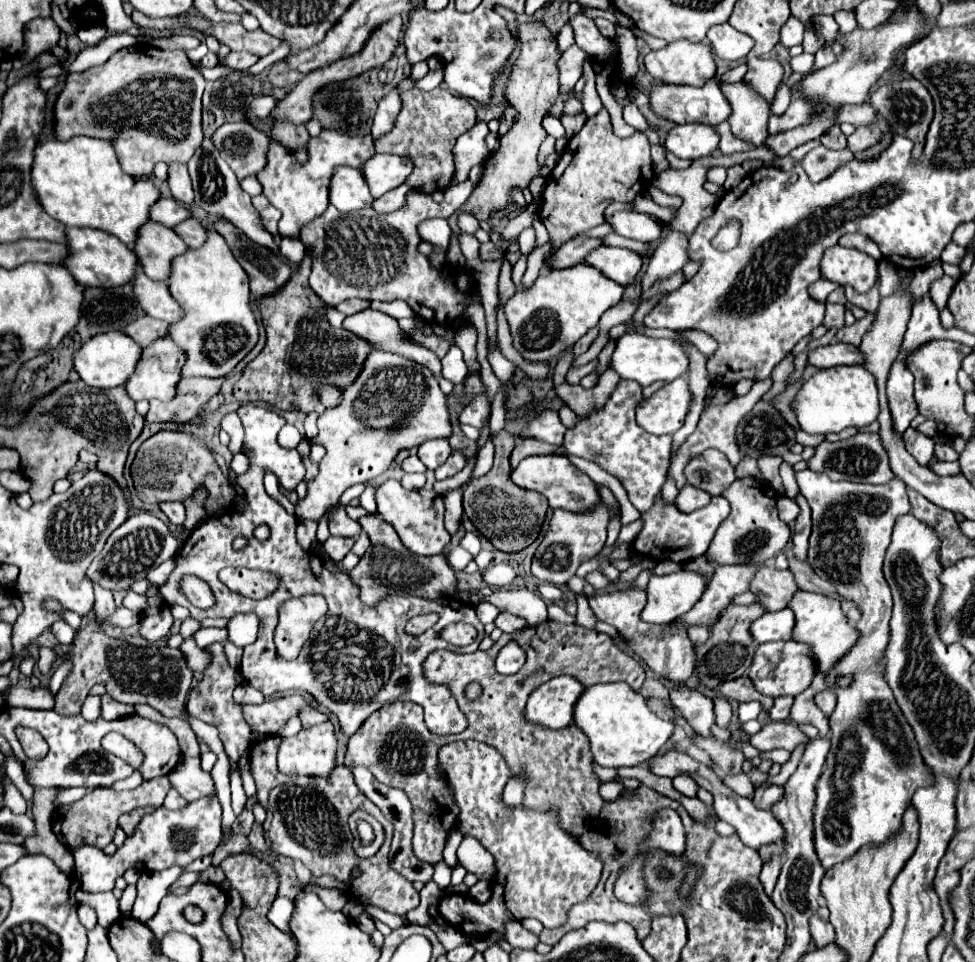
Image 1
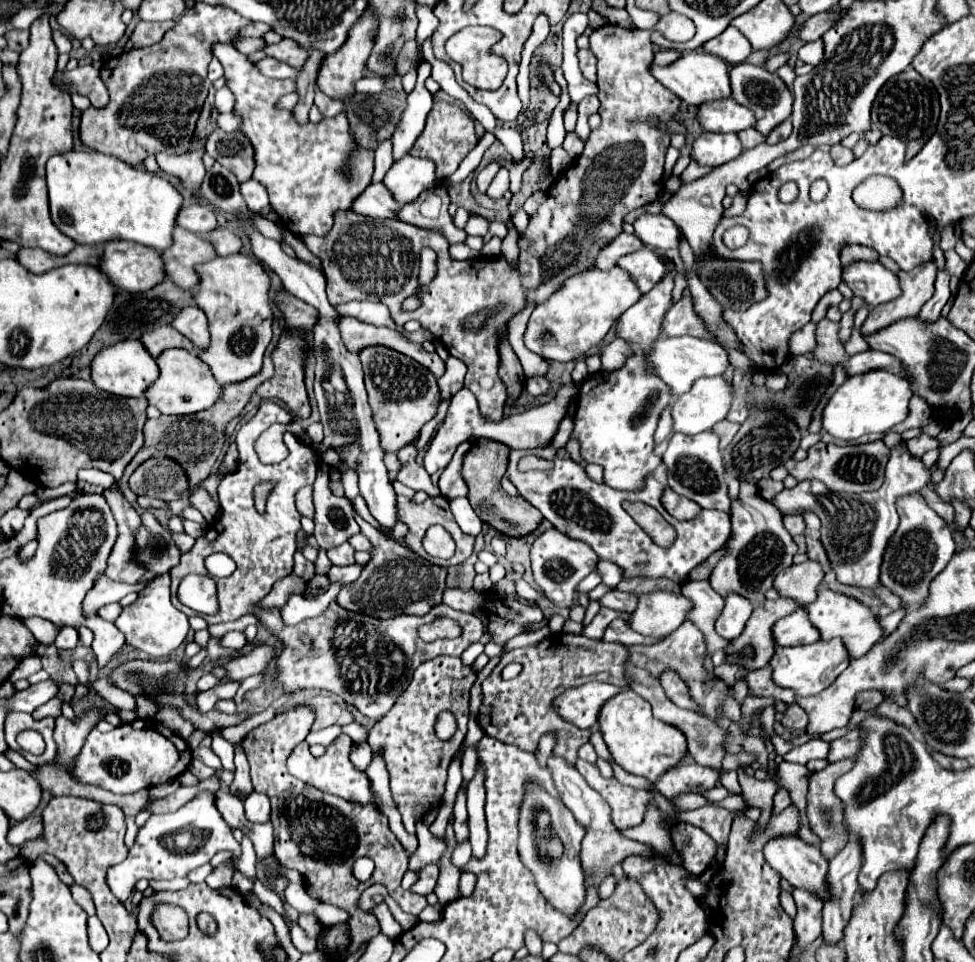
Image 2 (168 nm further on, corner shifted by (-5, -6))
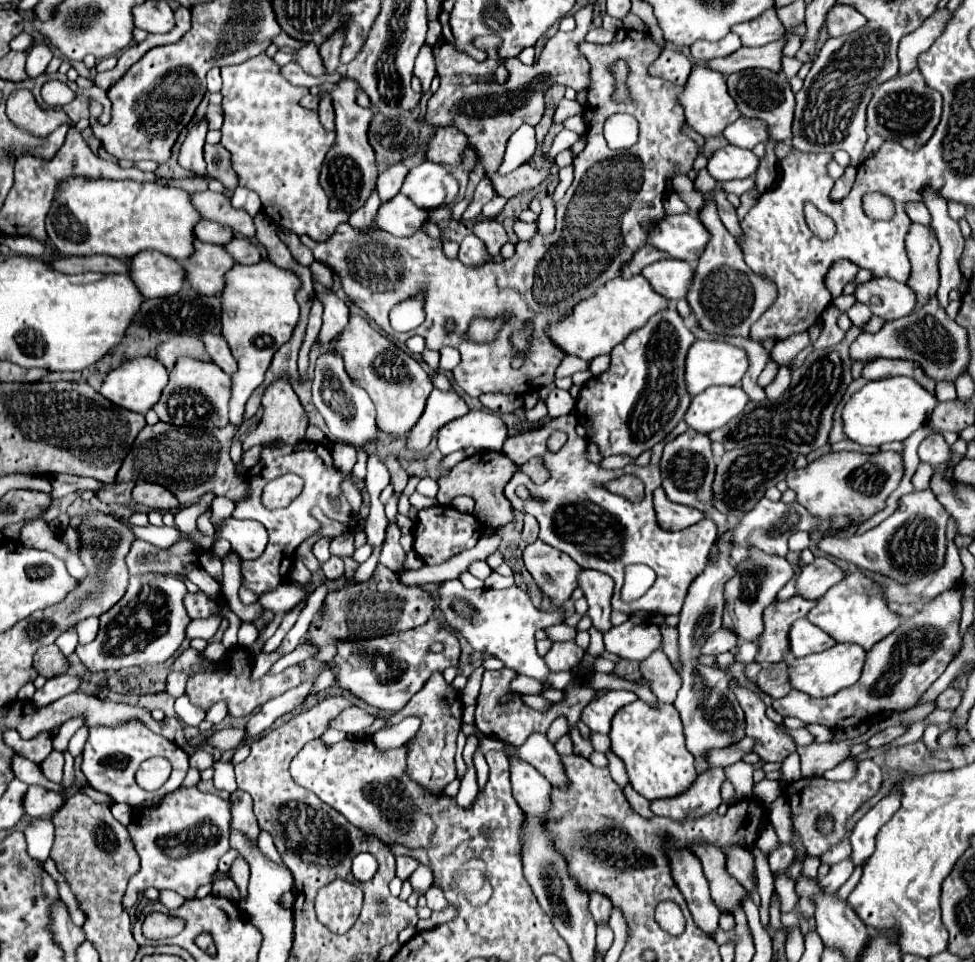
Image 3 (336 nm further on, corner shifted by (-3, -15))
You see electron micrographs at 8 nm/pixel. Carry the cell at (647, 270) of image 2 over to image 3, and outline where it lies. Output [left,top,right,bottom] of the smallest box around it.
[643,259,693,301]

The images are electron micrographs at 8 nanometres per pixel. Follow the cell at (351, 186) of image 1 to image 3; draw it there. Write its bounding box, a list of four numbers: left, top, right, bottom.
[375,193,431,237]

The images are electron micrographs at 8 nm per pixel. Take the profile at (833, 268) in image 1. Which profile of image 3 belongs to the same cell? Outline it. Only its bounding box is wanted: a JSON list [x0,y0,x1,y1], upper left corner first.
[857,279,917,321]

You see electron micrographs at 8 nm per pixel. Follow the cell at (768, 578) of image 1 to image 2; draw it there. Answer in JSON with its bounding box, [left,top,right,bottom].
[773,560,823,608]

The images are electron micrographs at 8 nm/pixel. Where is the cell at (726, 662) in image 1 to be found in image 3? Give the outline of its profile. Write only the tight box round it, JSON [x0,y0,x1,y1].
[755,595,817,663]

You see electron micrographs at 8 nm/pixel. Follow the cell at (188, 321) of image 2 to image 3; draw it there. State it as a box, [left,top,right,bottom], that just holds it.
[201,335,237,375]

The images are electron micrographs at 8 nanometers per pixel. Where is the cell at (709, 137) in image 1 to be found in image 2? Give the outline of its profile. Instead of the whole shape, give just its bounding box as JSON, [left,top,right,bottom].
[691,132,743,166]

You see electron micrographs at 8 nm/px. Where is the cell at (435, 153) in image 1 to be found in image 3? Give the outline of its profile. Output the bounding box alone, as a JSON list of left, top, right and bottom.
[427,127,467,165]

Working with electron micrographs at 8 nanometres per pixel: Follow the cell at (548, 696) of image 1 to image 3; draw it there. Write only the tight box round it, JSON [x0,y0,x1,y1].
[581,691,637,733]

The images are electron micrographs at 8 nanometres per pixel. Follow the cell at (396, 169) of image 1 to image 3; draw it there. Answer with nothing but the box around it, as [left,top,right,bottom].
[401,161,459,209]

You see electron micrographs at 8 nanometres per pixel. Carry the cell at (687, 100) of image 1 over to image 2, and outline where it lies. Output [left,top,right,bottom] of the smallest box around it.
[697,98,755,132]

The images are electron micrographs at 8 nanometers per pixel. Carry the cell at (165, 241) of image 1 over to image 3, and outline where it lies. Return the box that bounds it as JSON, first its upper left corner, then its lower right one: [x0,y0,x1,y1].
[183,241,237,295]

